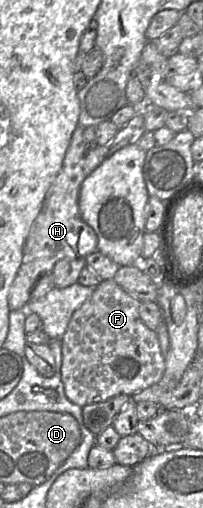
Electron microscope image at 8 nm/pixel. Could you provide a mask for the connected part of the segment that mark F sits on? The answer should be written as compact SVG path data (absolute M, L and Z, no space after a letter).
M108 279L101 281L94 288L91 297L74 311L64 335L60 339L62 352L61 379L64 385L65 395L72 403L83 407L85 405L103 402L119 394L130 396L131 399L131 396L136 392L144 390L160 381L165 369L164 357L161 354L160 345L155 331L149 329L140 318L139 304L139 300L126 293L113 279Z

